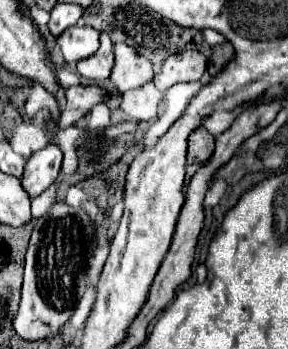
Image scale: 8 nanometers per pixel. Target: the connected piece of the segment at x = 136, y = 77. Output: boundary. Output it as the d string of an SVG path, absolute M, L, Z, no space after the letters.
M116 43L114 55L116 59L110 79L120 93L134 87L142 87L152 79L152 63L144 55L138 55L126 43Z

